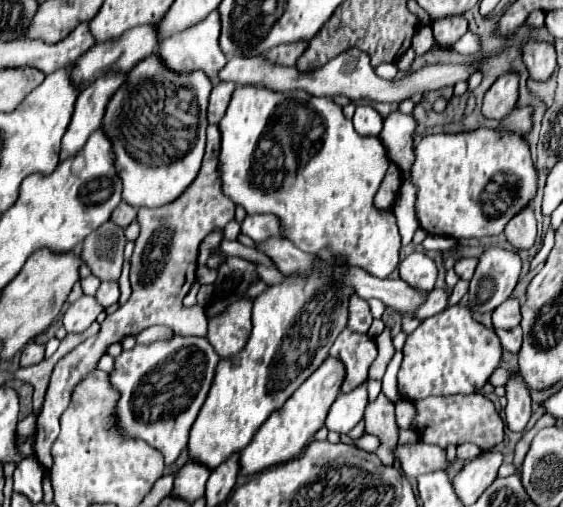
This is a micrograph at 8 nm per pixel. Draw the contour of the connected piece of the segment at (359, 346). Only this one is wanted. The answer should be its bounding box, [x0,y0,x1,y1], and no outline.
[329,328,377,393]

